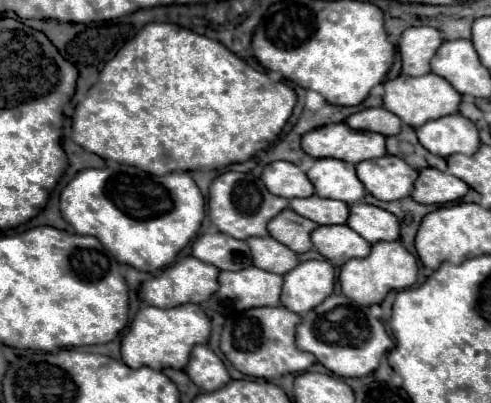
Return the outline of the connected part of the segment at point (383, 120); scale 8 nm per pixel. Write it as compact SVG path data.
M383 107L377 109L363 109L351 117L347 117L345 121L351 129L357 131L377 131L385 137L389 135L397 135L401 131L401 119L393 113L389 113Z

